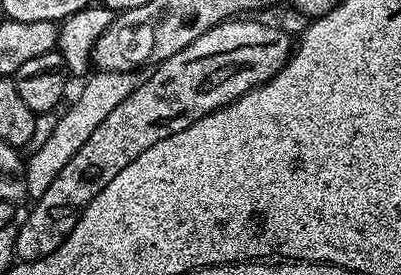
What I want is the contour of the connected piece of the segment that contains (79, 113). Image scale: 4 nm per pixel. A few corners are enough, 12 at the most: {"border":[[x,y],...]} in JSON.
{"border":[[126,77],[90,79],[56,127],[25,156],[39,199],[92,131],[132,90]]}

